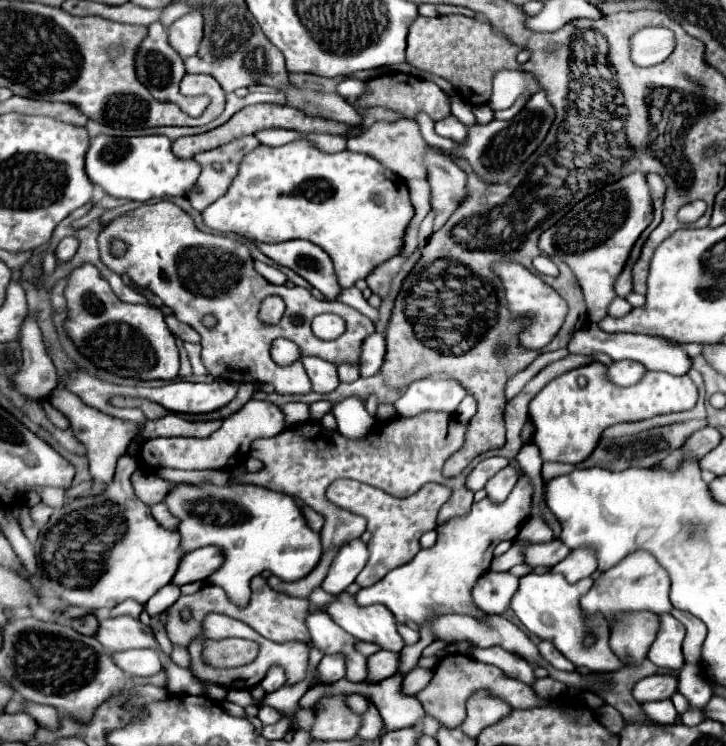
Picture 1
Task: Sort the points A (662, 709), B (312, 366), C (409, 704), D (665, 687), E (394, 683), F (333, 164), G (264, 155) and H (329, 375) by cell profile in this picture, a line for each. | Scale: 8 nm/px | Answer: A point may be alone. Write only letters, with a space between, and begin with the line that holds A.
A
B H
C E
D
F G

